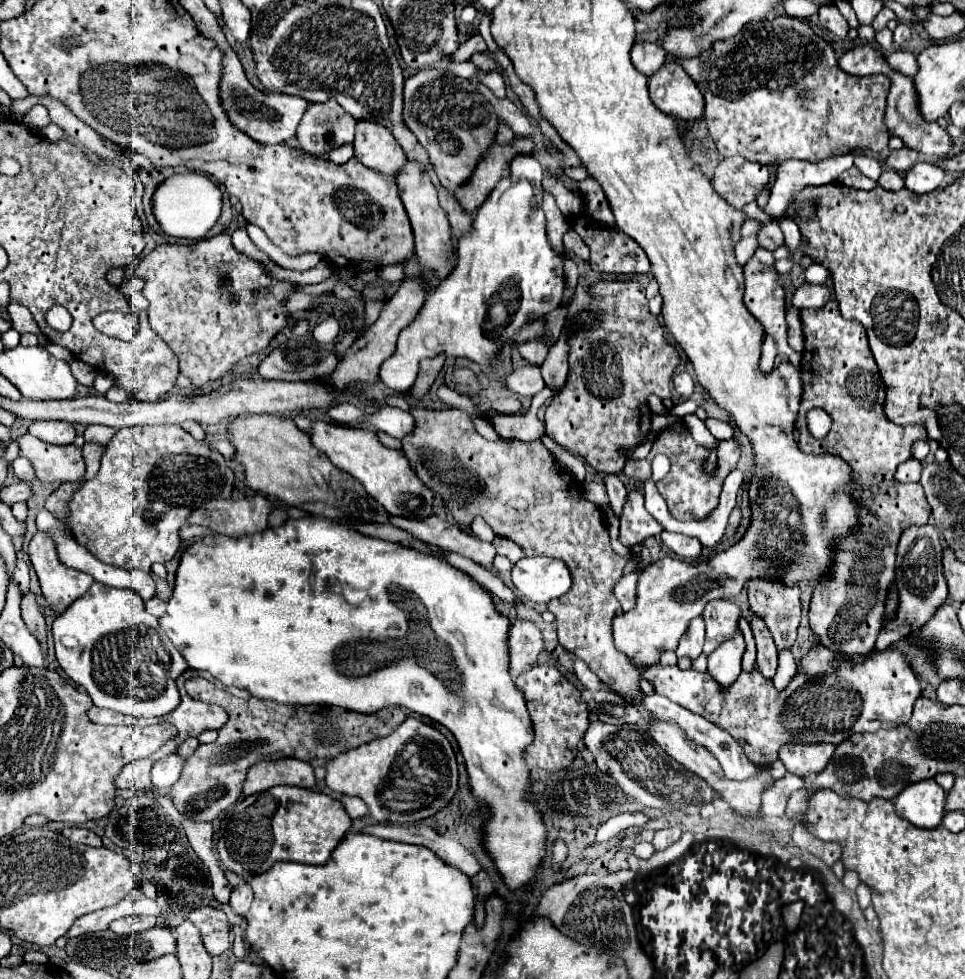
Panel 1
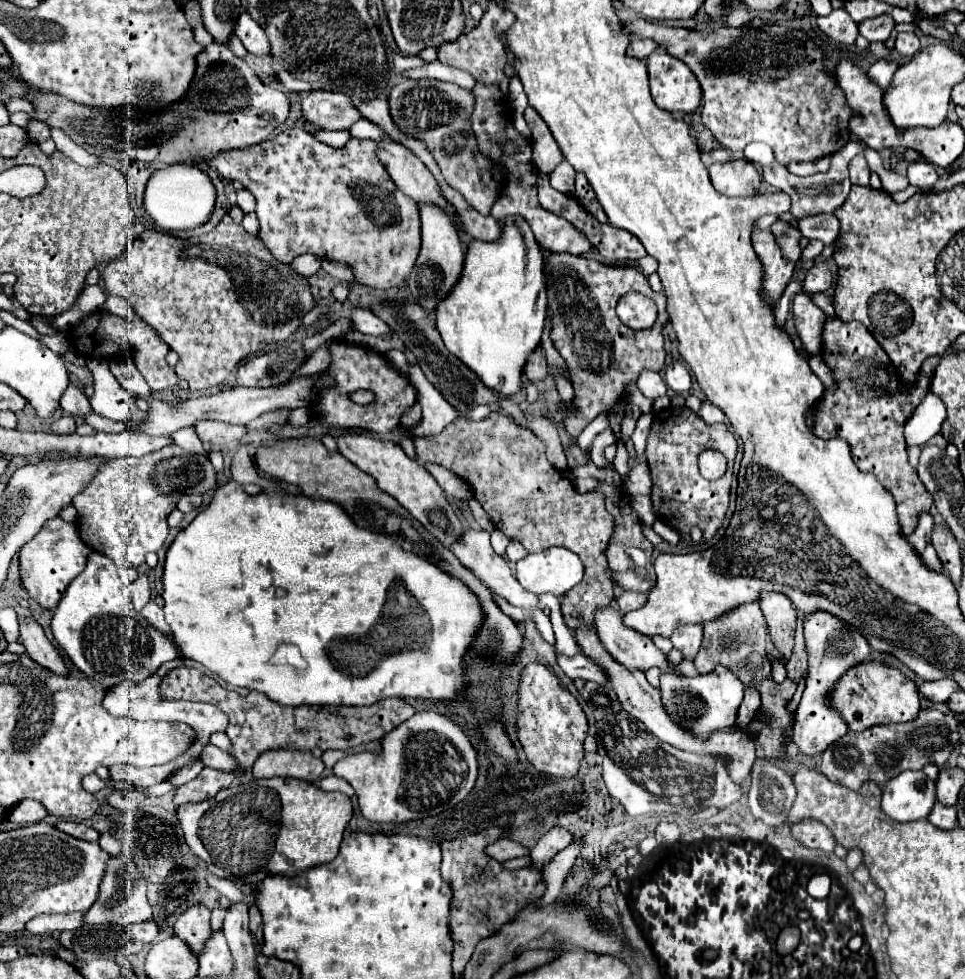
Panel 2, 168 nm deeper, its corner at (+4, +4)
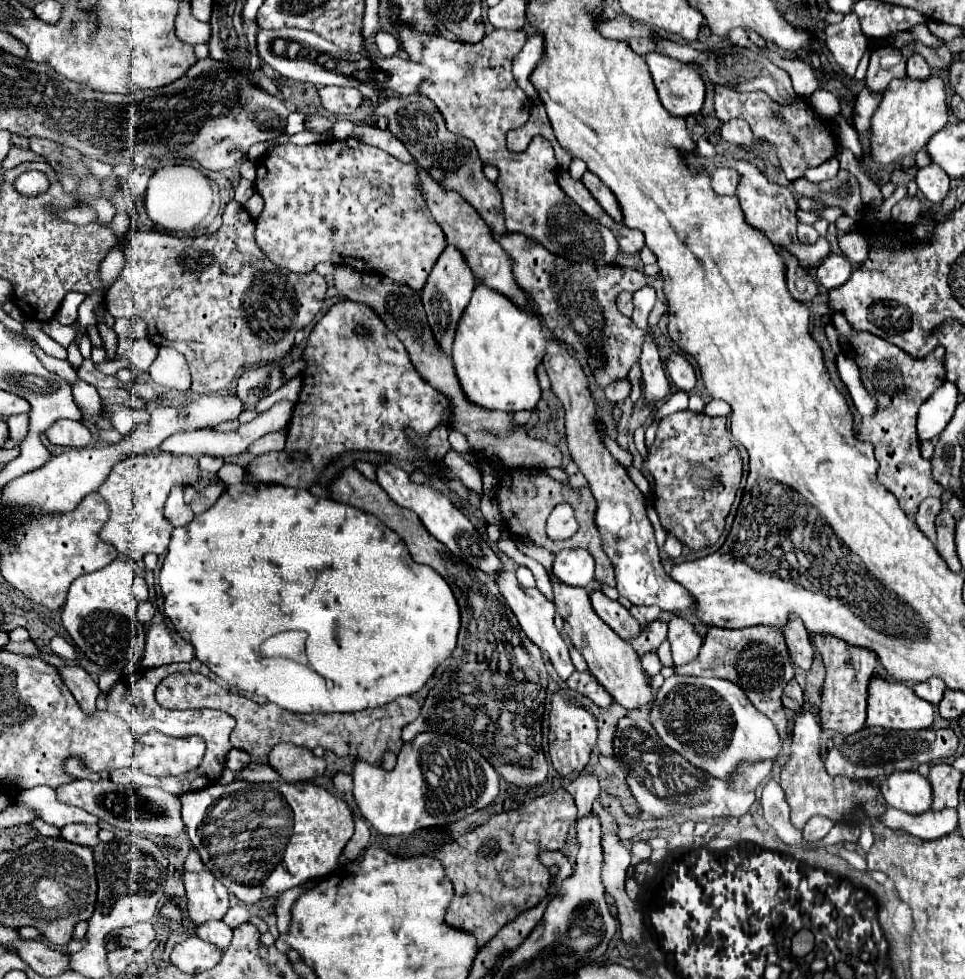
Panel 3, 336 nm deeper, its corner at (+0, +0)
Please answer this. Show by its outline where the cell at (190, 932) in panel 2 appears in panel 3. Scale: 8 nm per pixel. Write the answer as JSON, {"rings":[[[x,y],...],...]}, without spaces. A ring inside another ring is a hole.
{"rings":[[[211,871],[185,873],[185,891],[189,899],[189,917],[199,927],[201,923],[223,919],[229,909],[229,891]]]}

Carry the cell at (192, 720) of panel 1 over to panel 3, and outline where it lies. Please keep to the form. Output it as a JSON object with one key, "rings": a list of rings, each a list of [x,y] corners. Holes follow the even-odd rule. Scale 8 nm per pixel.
{"rings":[[[167,665],[165,667],[153,667],[153,669],[143,669],[143,673],[137,677],[137,681],[133,683],[133,677],[123,677],[119,679],[111,691],[107,693],[107,711],[123,717],[131,729],[159,729],[165,735],[201,735],[207,743],[207,751],[205,757],[201,761],[201,765],[185,775],[175,775],[175,777],[149,777],[143,775],[139,771],[129,771],[129,769],[117,769],[111,773],[113,783],[133,783],[133,785],[155,785],[161,787],[167,793],[187,793],[187,791],[197,791],[203,789],[207,785],[213,785],[223,767],[225,767],[225,757],[231,749],[231,741],[229,735],[235,727],[235,721],[231,719],[231,715],[223,713],[223,711],[215,711],[215,709],[197,709],[197,711],[169,711],[163,709],[157,701],[155,701],[155,689],[159,685],[161,679],[165,679],[167,675]]]}

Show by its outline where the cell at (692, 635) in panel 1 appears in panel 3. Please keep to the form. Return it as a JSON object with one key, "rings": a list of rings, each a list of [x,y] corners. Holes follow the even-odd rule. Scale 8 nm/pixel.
{"rings":[[[673,617],[673,621],[669,623],[667,641],[671,643],[675,667],[681,667],[681,665],[691,663],[697,657],[701,643],[703,643],[703,637],[687,619]]]}

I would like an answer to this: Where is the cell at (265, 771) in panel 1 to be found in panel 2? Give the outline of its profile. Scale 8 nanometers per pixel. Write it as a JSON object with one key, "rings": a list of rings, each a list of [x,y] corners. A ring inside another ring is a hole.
{"rings":[[[273,749],[265,751],[261,759],[253,765],[253,775],[263,777],[293,777],[303,781],[319,781],[323,777],[325,765],[311,751],[291,751],[291,749]]]}

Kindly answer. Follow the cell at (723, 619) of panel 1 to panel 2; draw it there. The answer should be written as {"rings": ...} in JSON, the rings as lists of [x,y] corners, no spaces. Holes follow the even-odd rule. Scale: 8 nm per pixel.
{"rings":[[[759,603],[737,607],[737,611],[733,611],[733,615],[725,615],[725,619],[703,623],[703,645],[693,663],[699,675],[707,675],[715,671],[717,665],[723,665],[733,671],[745,687],[759,687],[763,679],[769,679],[771,657],[767,653],[767,621]]]}

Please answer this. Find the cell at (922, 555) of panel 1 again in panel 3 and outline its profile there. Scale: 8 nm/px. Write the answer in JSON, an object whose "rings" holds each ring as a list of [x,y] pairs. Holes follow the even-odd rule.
{"rings":[[[929,497],[921,503],[921,507],[917,511],[917,517],[915,517],[917,527],[931,541],[935,541],[935,517],[939,515],[939,511],[941,511],[941,499]]]}

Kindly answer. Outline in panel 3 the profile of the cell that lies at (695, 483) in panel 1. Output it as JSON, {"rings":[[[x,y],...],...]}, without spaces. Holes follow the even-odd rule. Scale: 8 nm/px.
{"rings":[[[681,411],[663,417],[655,435],[655,443],[649,449],[649,459],[645,461],[645,469],[655,479],[653,507],[661,519],[663,529],[669,535],[677,537],[689,549],[701,549],[713,545],[723,533],[725,517],[729,515],[731,503],[735,499],[743,475],[741,455],[727,431],[727,419],[707,417],[705,413],[693,413],[693,411]]]}

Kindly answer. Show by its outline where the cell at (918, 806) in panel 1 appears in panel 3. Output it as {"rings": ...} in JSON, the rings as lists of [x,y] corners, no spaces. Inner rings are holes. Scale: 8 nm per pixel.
{"rings":[[[895,771],[881,783],[881,793],[887,805],[909,815],[929,811],[933,803],[931,785],[917,771]]]}

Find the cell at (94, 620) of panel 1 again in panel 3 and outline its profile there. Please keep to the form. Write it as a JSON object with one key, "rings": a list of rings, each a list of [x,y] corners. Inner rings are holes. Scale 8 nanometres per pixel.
{"rings":[[[117,557],[107,567],[75,579],[63,605],[63,627],[79,651],[105,671],[125,673],[129,665],[139,669],[145,657],[145,625],[137,619],[137,601],[131,593],[133,577],[133,567]]]}

